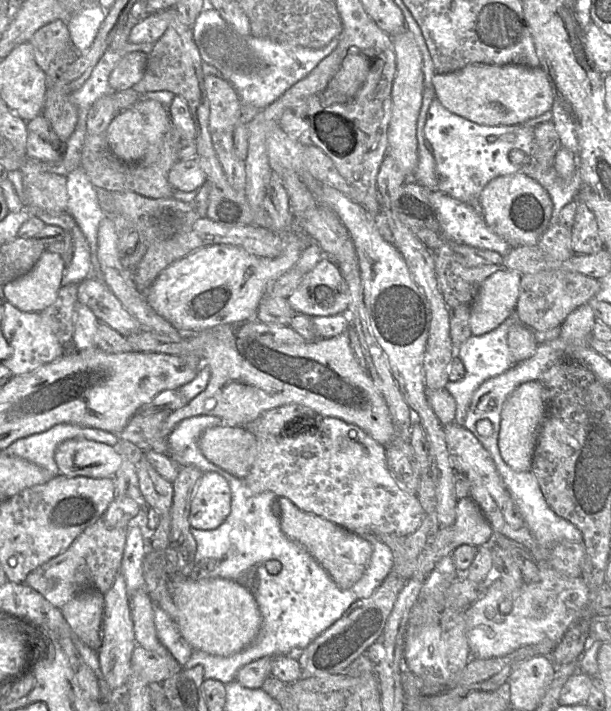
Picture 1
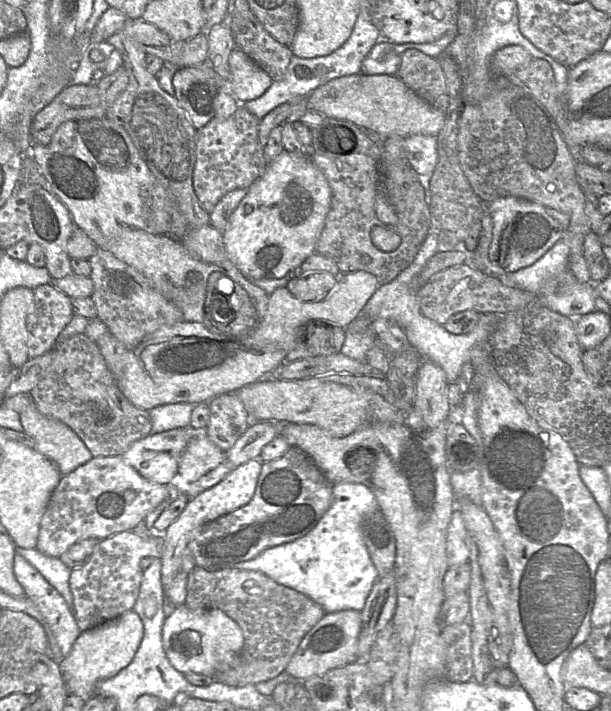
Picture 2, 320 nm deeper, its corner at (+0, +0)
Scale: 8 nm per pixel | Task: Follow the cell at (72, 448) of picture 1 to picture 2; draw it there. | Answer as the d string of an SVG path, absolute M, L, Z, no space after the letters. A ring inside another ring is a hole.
M187 426L149 434L135 441L121 457L145 479L171 484L176 481L179 460L185 448L197 433Z

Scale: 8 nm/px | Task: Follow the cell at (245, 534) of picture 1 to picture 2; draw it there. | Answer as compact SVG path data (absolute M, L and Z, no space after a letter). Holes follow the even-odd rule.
M354 482L333 484L331 506L308 534L295 541L271 547L235 567L265 574L275 582L308 596L327 613L361 611L379 579L362 535L364 517L377 508L377 499L368 486Z

